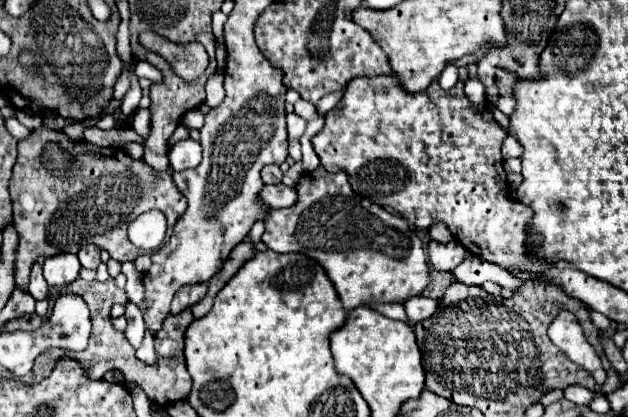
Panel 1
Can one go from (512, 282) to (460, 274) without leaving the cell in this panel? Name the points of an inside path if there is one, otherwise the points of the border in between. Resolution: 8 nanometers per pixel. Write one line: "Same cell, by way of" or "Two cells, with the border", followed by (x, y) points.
Same cell, by way of (484, 275), (479, 279)

